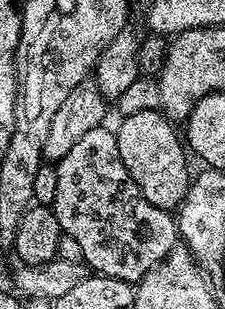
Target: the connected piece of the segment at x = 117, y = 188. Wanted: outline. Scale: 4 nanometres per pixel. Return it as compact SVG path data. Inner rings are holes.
M101 126L90 130L90 134L82 134L82 139L68 151L66 158L55 161L54 167L58 174L58 190L50 206L52 213L58 218L61 233L78 240L84 255L83 263L93 273L115 280L139 282L177 247L177 217L169 209L150 206L150 202L146 202L142 190L138 190L138 182L134 182L134 178L130 178L130 170L122 166L116 133L111 127Z

